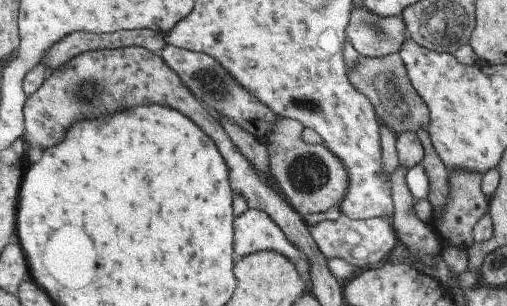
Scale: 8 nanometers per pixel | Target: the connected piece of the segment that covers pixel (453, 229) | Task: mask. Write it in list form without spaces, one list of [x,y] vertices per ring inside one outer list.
[[[463,168],[448,171],[448,194],[444,208],[440,213],[440,219],[438,219],[438,215],[431,213],[431,217],[425,223],[436,234],[441,250],[445,245],[449,245],[451,248],[465,249],[473,243],[472,227],[488,209],[488,200],[480,190],[481,178],[481,174]]]

